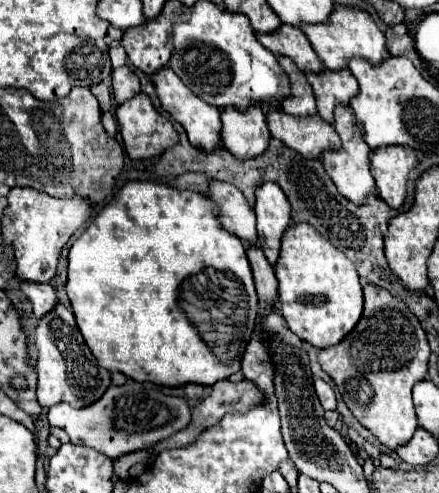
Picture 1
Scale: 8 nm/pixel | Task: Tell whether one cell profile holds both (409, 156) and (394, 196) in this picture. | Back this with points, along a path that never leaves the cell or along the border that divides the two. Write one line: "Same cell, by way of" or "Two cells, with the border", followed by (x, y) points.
Same cell, by way of (401, 176)

